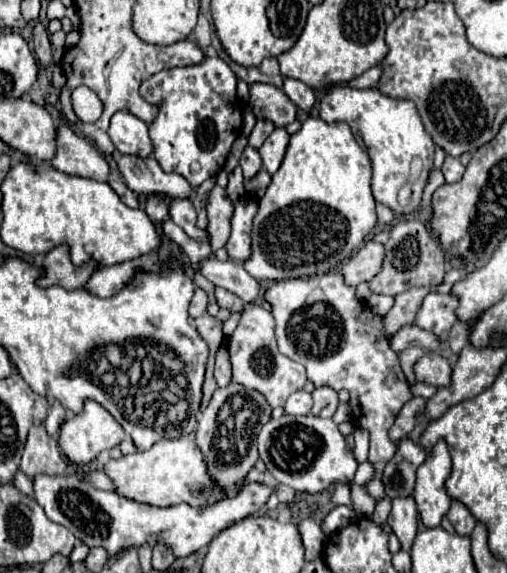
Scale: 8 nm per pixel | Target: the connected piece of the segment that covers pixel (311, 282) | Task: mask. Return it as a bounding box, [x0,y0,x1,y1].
[265,273,413,499]

